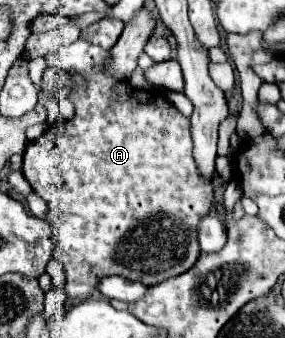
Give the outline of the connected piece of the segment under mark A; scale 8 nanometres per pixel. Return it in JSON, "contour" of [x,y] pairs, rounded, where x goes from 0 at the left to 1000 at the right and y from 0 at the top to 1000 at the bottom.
{"contour":[[[309,121],[211,139],[161,169],[168,192],[239,204],[302,246],[253,281],[260,346],[246,358],[211,352],[196,370],[175,370],[147,405],[105,417],[77,494],[112,559],[168,607],[168,654],[189,672],[189,704],[204,716],[189,763],[225,790],[239,885],[267,891],[330,879],[351,825],[379,814],[421,814],[526,849],[660,802],[702,754],[688,683],[709,636],[744,612],[751,571],[744,541],[702,524],[674,464],[667,352],[575,281],[540,269],[463,263],[449,293],[407,293],[393,257],[421,240],[379,222],[365,198],[372,175],[379,151]]]}

